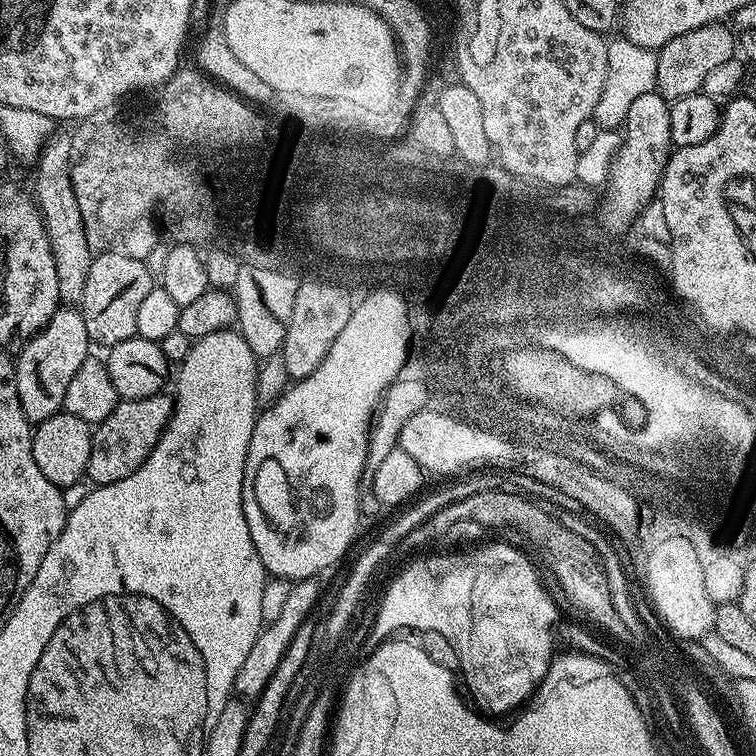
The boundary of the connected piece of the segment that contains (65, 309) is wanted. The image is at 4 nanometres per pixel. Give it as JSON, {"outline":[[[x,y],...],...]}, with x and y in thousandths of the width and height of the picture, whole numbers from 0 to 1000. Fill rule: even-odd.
{"outline":[[[81,405],[61,426],[57,437],[25,462],[19,476],[24,532],[38,561],[54,561],[61,553],[77,548],[83,541],[87,511],[93,511],[93,500],[103,495],[103,484],[108,484],[108,479],[118,475],[116,460],[119,462],[119,451],[114,442],[110,411],[95,405]]]}

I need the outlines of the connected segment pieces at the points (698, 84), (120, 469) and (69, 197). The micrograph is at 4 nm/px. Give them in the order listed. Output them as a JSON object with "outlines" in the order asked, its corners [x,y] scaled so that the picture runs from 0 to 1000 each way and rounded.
{"outlines":[[[[958,29],[923,34],[923,40],[907,40],[897,50],[886,50],[868,70],[869,108],[866,120],[888,135],[927,120],[931,110],[967,77],[975,73],[975,44]]],[[[226,522],[194,524],[181,529],[159,529],[146,542],[146,548],[134,561],[126,562],[119,590],[119,611],[114,626],[123,642],[131,643],[156,638],[193,611],[193,606],[204,595],[204,590],[217,575],[217,565],[228,552],[230,529]]],[[[77,176],[65,181],[53,206],[46,213],[45,262],[54,280],[62,313],[66,315],[67,335],[71,336],[71,352],[75,358],[77,389],[81,401],[103,402],[112,388],[114,369],[122,351],[123,332],[114,320],[108,294],[107,275],[93,239],[91,209],[95,202],[95,184]]]]}

